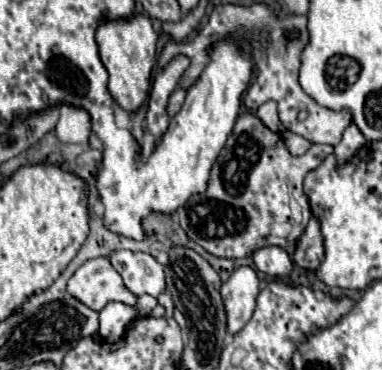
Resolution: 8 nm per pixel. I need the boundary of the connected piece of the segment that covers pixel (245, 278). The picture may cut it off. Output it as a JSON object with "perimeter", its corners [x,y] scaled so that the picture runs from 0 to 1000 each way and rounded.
{"perimeter":[[[623,719],[597,762],[581,768],[581,805],[597,854],[597,897],[618,903],[660,859],[670,832],[670,805],[681,789],[681,762],[670,730],[654,719]]]}

